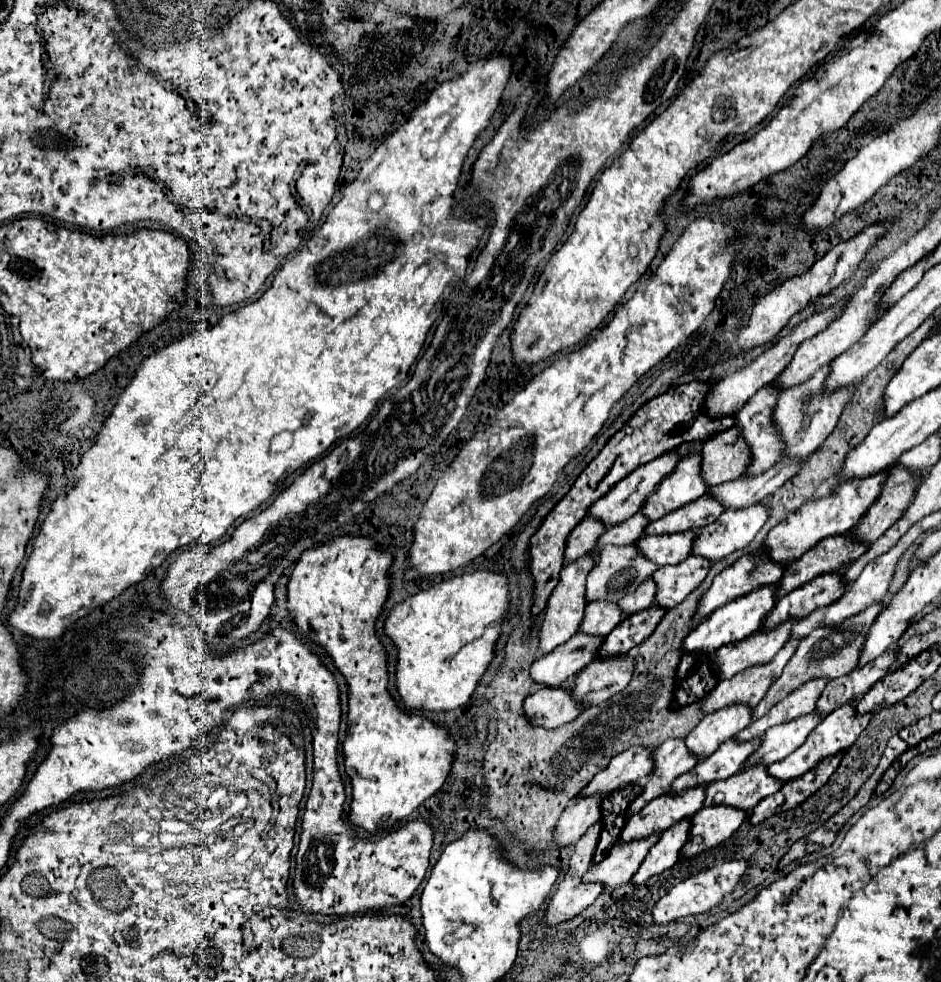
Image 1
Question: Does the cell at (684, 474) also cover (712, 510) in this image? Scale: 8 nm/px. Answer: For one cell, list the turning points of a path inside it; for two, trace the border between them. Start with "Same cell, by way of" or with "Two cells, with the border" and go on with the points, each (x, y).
Two cells, with the border (651, 523), (661, 520), (661, 517), (706, 495)

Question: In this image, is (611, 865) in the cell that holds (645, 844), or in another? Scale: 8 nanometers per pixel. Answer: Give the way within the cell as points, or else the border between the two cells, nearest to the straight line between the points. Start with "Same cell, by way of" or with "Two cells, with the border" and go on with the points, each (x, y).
Same cell, by way of (627, 865), (612, 864)

